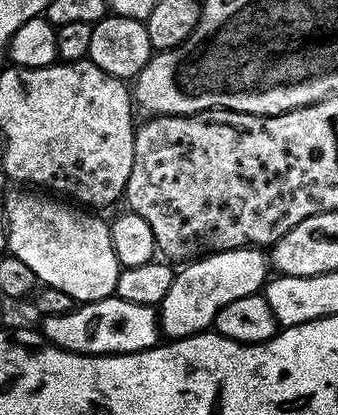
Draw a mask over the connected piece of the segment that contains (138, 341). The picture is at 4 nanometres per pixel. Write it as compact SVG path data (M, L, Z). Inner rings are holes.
M116 295L80 303L69 313L43 316L41 322L43 336L53 346L82 356L133 354L149 350L161 340L158 311L137 306L137 302L125 302L125 298Z

